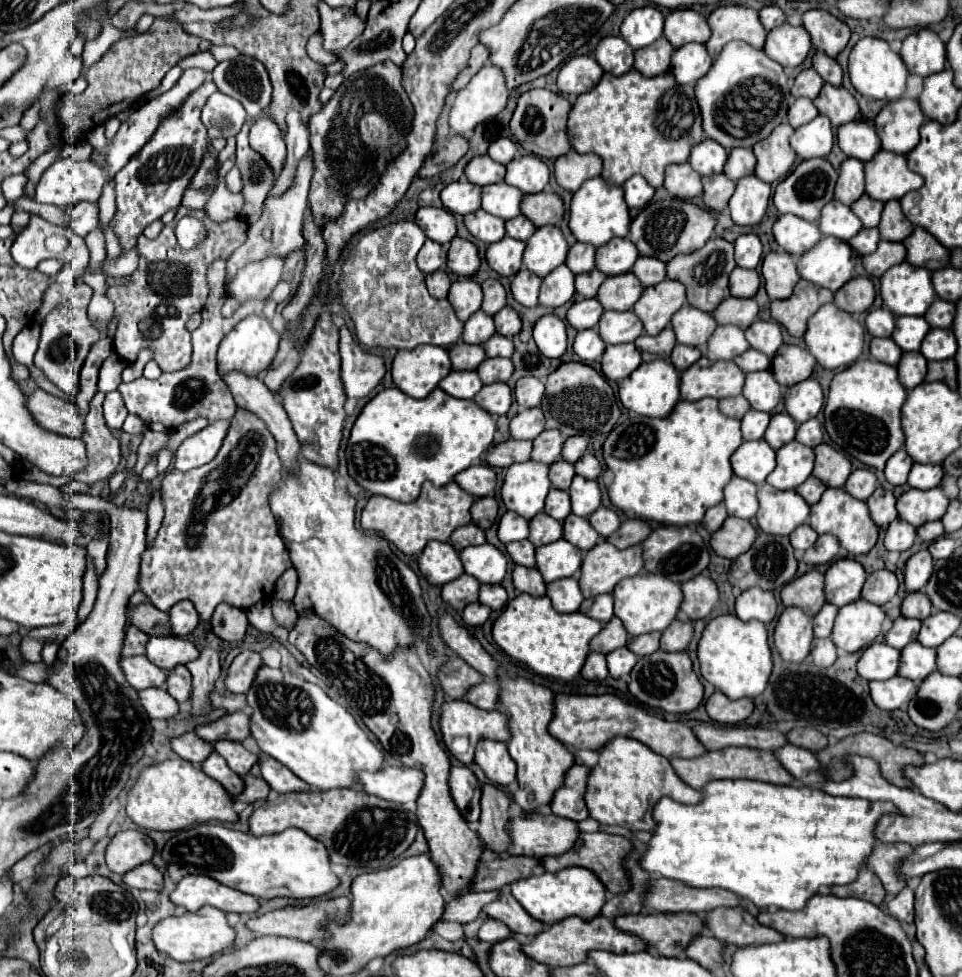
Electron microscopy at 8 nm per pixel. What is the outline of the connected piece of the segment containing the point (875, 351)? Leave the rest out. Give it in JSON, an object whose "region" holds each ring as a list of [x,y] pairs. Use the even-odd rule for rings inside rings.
{"region":[[[873,339],[871,341],[871,355],[887,365],[897,365],[901,359],[901,349],[893,339]]]}

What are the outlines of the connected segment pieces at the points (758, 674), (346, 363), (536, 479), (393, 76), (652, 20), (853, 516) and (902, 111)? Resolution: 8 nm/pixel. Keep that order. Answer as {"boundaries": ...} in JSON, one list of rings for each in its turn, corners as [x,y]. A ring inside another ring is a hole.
{"boundaries":[[[[719,615],[707,623],[697,655],[701,675],[729,699],[755,699],[767,689],[773,671],[773,657],[765,623],[741,621],[737,615]]],[[[347,327],[341,329],[339,351],[341,351],[341,379],[345,395],[347,399],[359,401],[367,397],[383,379],[385,375],[383,359],[367,353],[359,343],[355,343]]],[[[525,461],[513,463],[507,469],[501,495],[509,511],[515,511],[525,519],[533,519],[537,513],[543,511],[549,489],[549,465]]],[[[383,61],[369,69],[363,69],[351,77],[347,77],[327,105],[309,119],[311,131],[311,151],[313,151],[313,177],[309,187],[309,211],[313,215],[313,223],[317,227],[325,227],[325,223],[335,221],[347,203],[347,199],[365,199],[373,187],[379,183],[387,165],[399,157],[399,153],[407,147],[405,137],[411,133],[413,123],[413,107],[401,85],[401,67],[391,61]]],[[[641,7],[633,9],[623,25],[621,25],[623,39],[633,47],[647,47],[655,43],[663,35],[663,15],[655,7]]],[[[827,489],[823,493],[821,501],[811,507],[811,521],[809,521],[809,525],[819,535],[823,535],[823,533],[835,535],[839,539],[841,547],[845,547],[851,555],[869,553],[873,549],[873,545],[877,543],[877,537],[879,537],[879,527],[871,519],[867,503],[847,495],[845,489]]],[[[897,99],[887,103],[873,123],[881,137],[881,147],[905,155],[917,147],[919,127],[925,123],[925,115],[917,99]]]]}

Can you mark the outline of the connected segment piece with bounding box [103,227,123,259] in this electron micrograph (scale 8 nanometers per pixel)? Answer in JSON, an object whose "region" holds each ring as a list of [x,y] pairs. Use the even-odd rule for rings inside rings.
{"region":[[[105,227],[103,229],[103,233],[105,233],[105,249],[107,249],[107,259],[117,259],[117,257],[121,257],[121,247],[119,247],[119,241],[115,239],[115,235],[113,235],[113,231],[111,231],[111,227]]]}

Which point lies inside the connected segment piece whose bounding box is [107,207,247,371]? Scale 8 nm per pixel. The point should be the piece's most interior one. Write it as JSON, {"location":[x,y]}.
{"location":[153,307]}

